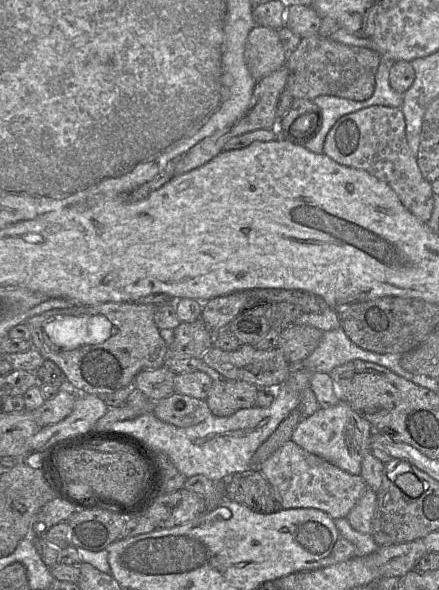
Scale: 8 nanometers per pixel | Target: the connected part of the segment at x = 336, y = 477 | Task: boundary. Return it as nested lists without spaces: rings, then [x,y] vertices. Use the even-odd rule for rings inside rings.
[[[288,440],[257,468],[277,493],[282,509],[315,508],[332,519],[346,518],[368,488],[360,475],[352,475]]]

